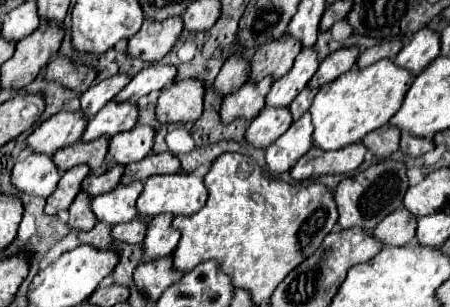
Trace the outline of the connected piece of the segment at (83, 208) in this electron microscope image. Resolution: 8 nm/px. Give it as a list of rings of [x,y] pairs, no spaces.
[[[80,191],[78,197],[74,199],[74,203],[70,205],[70,219],[68,225],[72,229],[80,229],[80,231],[90,231],[96,225],[96,215],[90,209],[90,195],[86,191]]]

